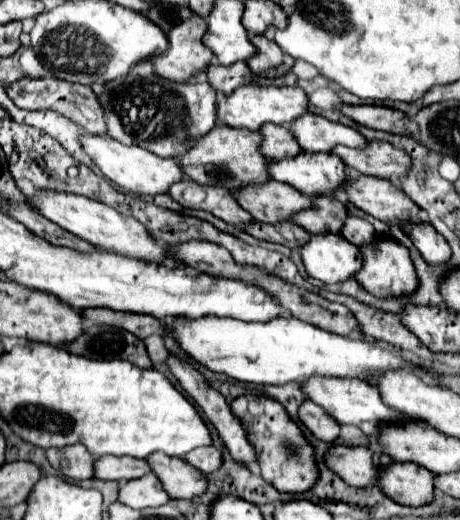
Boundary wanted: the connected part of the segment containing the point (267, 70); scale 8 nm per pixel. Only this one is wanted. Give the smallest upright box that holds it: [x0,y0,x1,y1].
[246,34,294,78]

